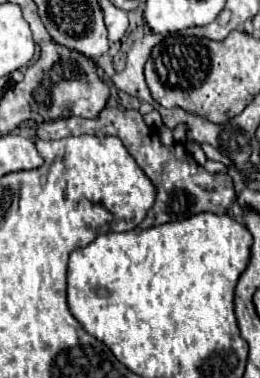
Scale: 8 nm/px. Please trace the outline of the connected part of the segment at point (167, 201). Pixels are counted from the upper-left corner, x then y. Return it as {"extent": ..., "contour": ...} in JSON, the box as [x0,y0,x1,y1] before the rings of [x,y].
{"extent":[38,106,236,228],"contour":[[[106,106],[98,118],[60,118],[50,124],[38,126],[38,136],[42,140],[60,140],[66,136],[82,136],[82,134],[106,134],[116,136],[122,140],[126,150],[134,156],[134,160],[140,164],[140,168],[148,174],[148,178],[156,184],[156,202],[150,208],[146,220],[140,224],[140,228],[150,228],[174,220],[184,220],[200,212],[214,212],[214,214],[226,214],[226,210],[236,204],[236,190],[234,182],[228,174],[210,174],[204,170],[194,156],[186,150],[184,144],[174,142],[170,146],[164,146],[160,142],[160,136],[154,128],[146,126],[142,120],[142,114],[138,110],[120,110]]]}

